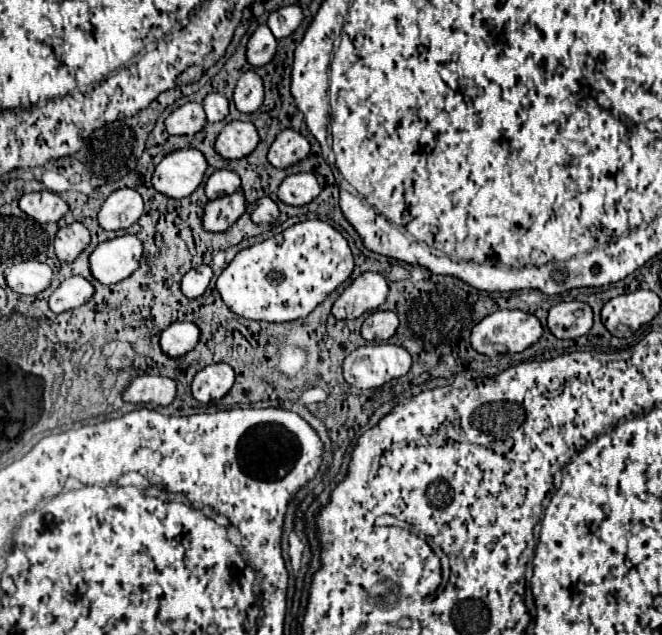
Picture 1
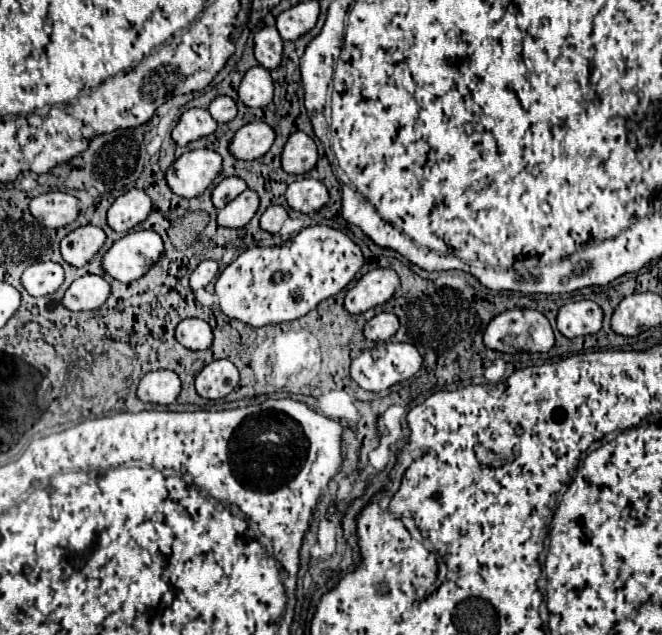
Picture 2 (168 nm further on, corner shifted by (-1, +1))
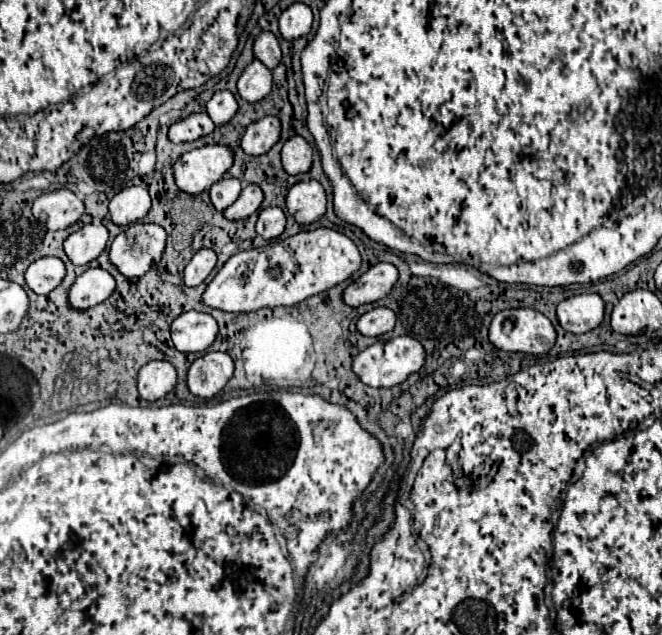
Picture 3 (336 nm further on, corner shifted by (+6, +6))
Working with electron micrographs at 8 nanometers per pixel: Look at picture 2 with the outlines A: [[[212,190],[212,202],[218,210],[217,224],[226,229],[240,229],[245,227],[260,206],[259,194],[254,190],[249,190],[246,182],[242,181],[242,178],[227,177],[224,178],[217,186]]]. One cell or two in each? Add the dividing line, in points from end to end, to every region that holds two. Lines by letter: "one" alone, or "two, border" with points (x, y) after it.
A: two, border (247, 189), (228, 201), (218, 211)

